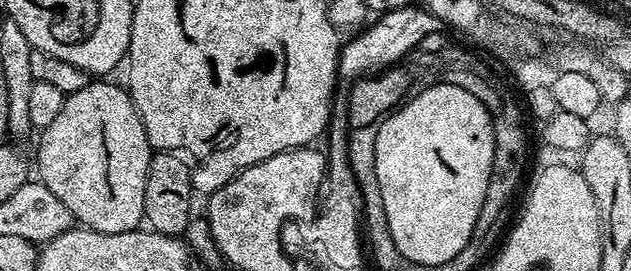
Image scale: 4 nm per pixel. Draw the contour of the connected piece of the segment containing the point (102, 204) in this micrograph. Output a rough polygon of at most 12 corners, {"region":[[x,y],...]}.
{"region":[[111,79],[64,96],[38,180],[80,226],[144,224],[153,150]]}

